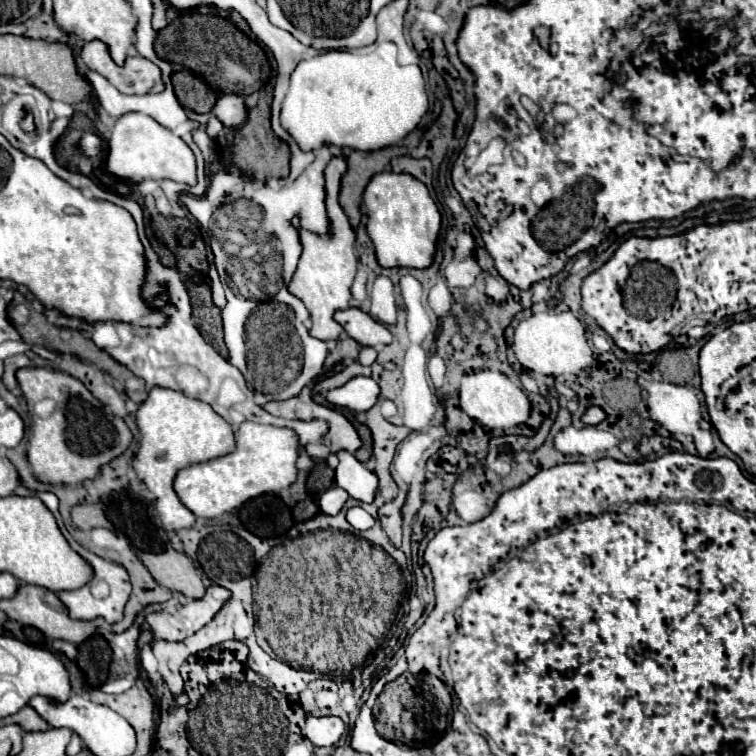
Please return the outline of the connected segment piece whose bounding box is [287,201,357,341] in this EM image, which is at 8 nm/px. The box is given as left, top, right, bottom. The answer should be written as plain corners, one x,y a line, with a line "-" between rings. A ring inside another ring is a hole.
331,201
331,205
327,205
327,213
331,217
331,231
333,237
323,240
320,235
315,235
311,231
301,229
299,231
299,239
303,245
303,253
297,265
297,271
291,277
289,293
293,293
295,297
299,297
313,319
313,327
311,327
311,335
323,341
329,339
339,339
339,335
343,333
343,327
333,319
333,313
337,309
347,309
349,301
351,301
351,281
357,273
357,257
355,257
355,233
339,205
339,201

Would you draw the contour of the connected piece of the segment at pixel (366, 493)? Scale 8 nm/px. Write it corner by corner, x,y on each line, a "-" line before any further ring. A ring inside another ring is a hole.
339,451
337,457
339,465
335,469
335,485
345,489
353,499
371,503
377,493
377,475
347,451

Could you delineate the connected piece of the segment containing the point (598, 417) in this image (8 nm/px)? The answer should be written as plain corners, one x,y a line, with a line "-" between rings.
591,407
591,409
587,409
587,413
583,415
583,423
585,425
597,425
597,423
601,423
605,419
605,413
599,409
599,407

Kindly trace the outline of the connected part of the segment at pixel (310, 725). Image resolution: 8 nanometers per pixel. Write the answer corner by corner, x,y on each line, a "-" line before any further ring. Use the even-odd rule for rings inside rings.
307,717
307,739
317,747
333,747
343,731
339,717

